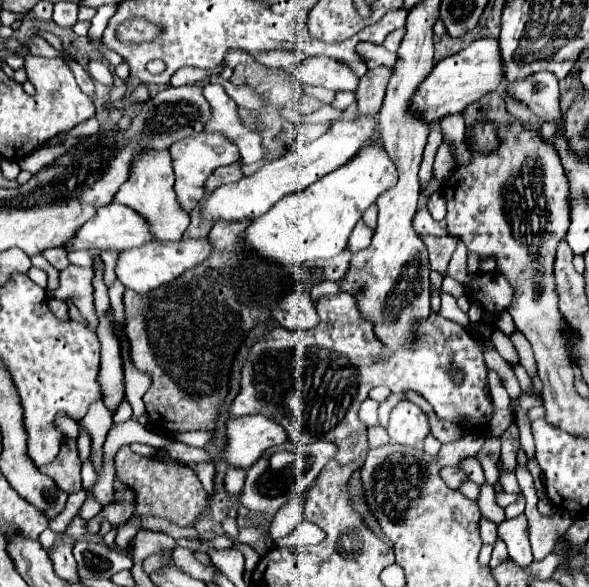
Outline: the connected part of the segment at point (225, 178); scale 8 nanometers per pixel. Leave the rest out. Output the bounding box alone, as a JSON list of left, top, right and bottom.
[206,163,242,191]

